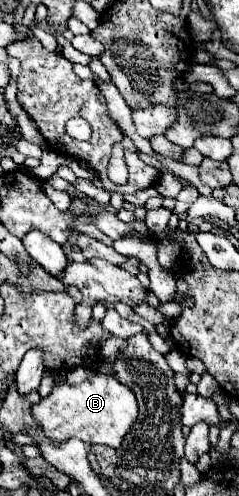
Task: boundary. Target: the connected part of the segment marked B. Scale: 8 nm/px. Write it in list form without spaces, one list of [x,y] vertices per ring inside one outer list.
[[[93,373],[79,385],[59,381],[51,393],[31,407],[33,417],[45,435],[53,441],[65,441],[77,437],[85,443],[101,443],[109,447],[121,447],[121,441],[133,421],[137,419],[137,399],[129,387],[119,383],[113,375]]]

